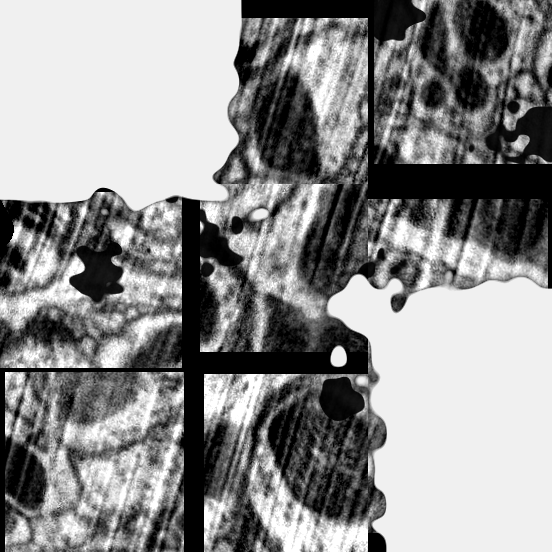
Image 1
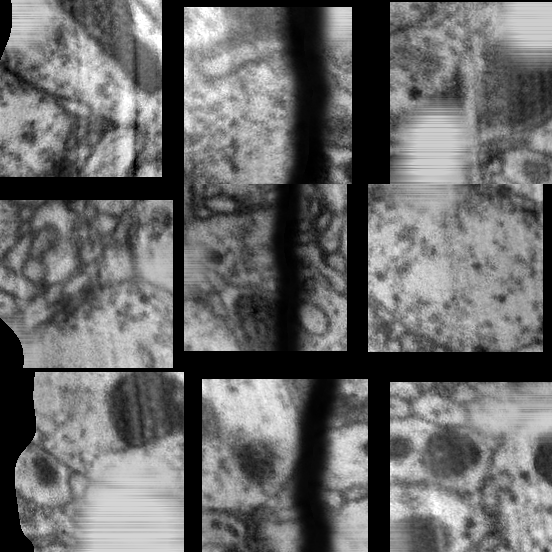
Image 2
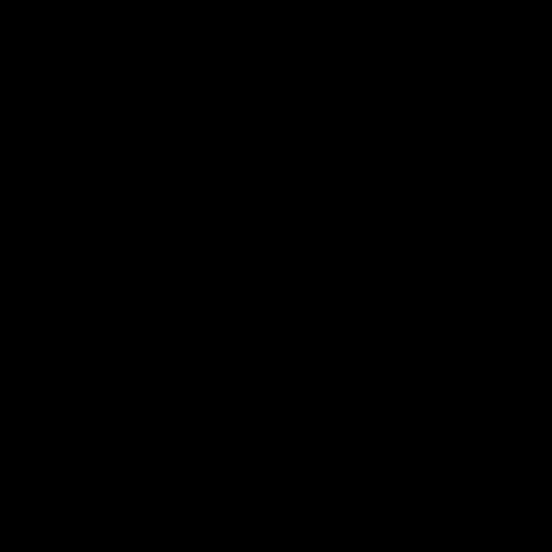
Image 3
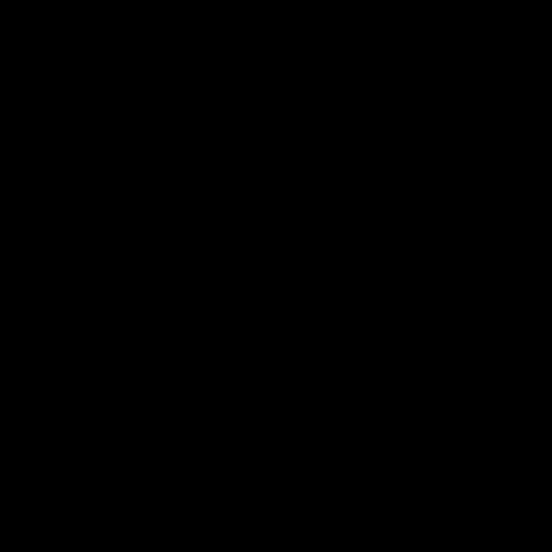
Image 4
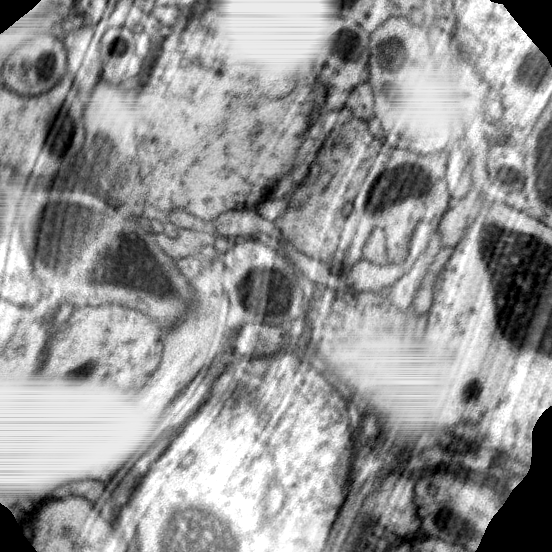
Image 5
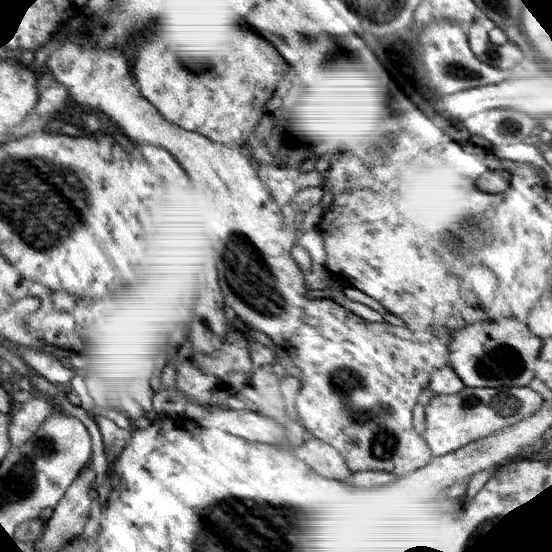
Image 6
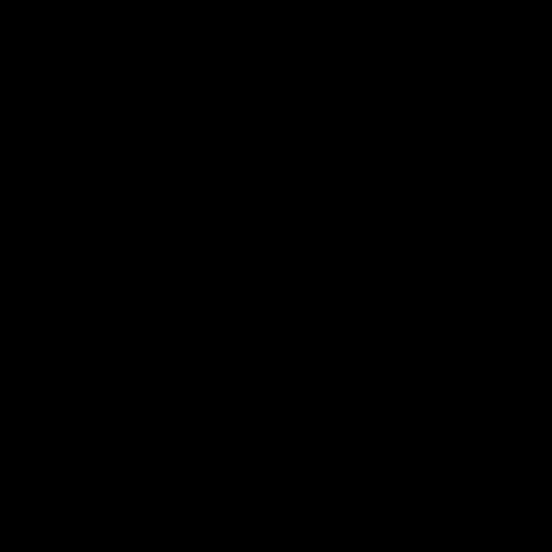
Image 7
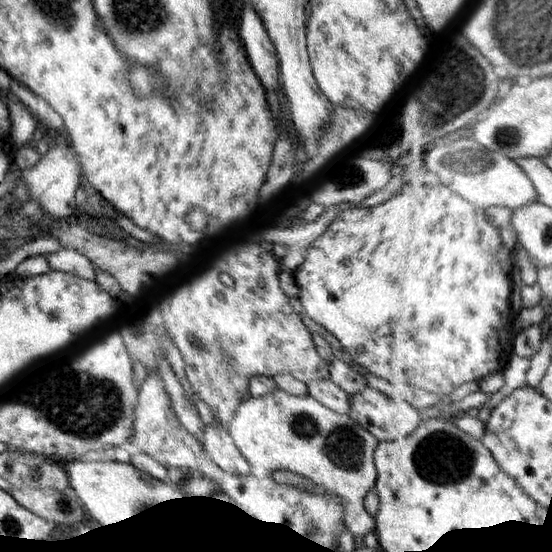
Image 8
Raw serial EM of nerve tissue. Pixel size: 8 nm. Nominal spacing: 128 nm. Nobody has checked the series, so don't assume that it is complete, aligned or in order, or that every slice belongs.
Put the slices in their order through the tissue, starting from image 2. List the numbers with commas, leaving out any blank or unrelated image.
2, 8, 5, 6, 1

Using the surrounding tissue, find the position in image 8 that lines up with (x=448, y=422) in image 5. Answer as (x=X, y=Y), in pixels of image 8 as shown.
(x=59, y=285)

